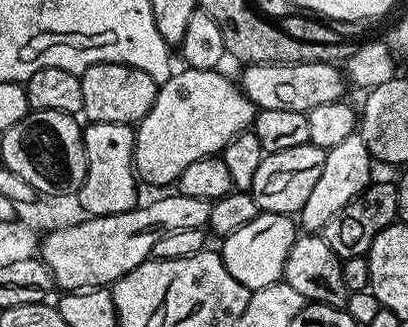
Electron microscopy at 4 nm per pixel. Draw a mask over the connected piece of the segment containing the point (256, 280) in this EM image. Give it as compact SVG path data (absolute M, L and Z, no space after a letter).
M260 212L252 224L244 224L244 228L232 232L232 236L221 239L220 253L224 260L224 268L240 280L251 292L260 288L268 288L268 284L283 281L284 264L288 260L288 252L292 252L292 244L296 237L296 222L289 214L270 214Z

